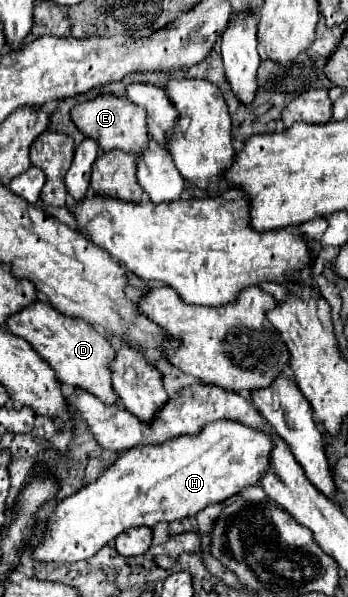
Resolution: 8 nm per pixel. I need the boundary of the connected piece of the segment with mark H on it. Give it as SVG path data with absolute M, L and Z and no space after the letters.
M216 420L212 424L204 424L196 436L178 436L176 440L168 440L168 444L130 448L128 452L120 454L96 482L82 486L76 494L64 498L56 506L44 540L34 550L34 558L42 562L86 560L118 534L134 526L152 528L158 522L174 522L186 516L196 516L206 506L226 502L228 498L238 496L242 490L260 484L260 476L264 476L264 472L270 468L272 448L274 444L266 432L248 428L246 424L236 424L236 420Z

